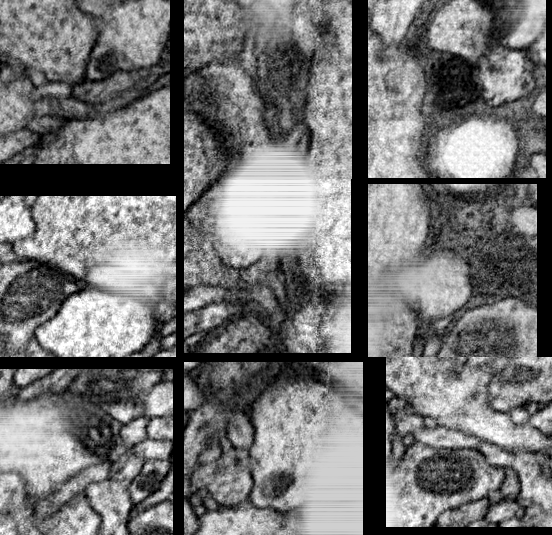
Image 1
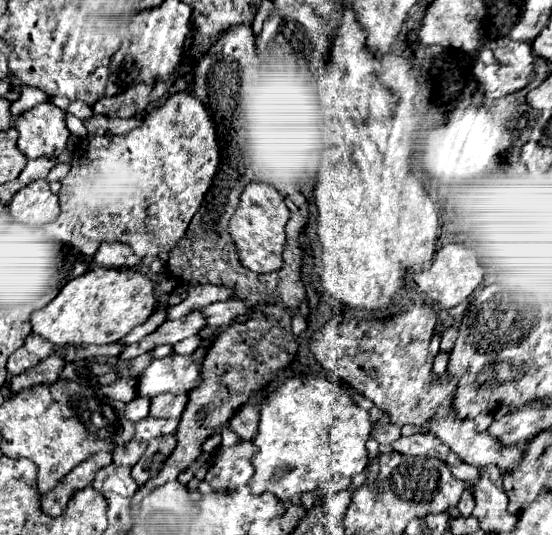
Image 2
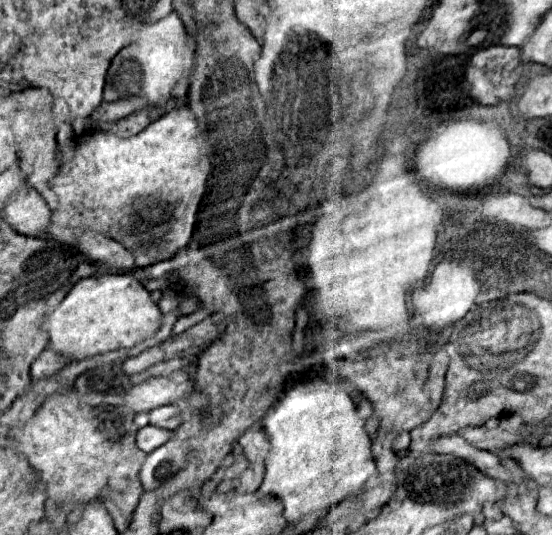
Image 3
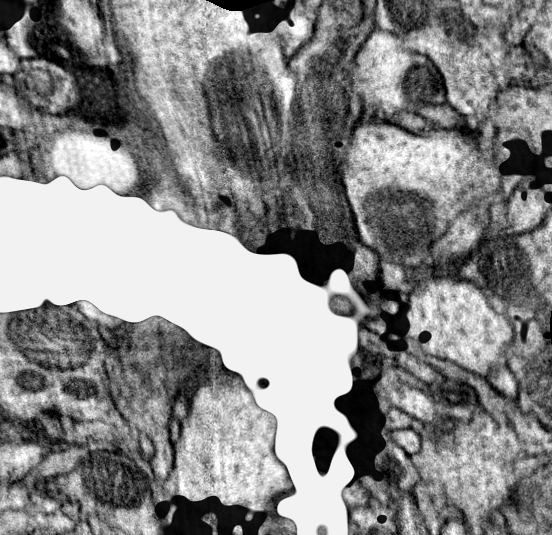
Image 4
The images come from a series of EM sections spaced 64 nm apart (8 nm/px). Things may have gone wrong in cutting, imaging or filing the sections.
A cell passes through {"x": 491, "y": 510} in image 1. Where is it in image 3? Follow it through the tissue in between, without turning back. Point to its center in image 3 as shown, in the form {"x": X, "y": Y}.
{"x": 504, "y": 527}

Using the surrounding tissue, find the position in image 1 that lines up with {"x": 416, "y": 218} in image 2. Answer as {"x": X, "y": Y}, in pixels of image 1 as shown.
{"x": 405, "y": 222}

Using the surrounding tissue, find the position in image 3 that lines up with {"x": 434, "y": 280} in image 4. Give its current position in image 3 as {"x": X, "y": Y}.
{"x": 121, "y": 278}

